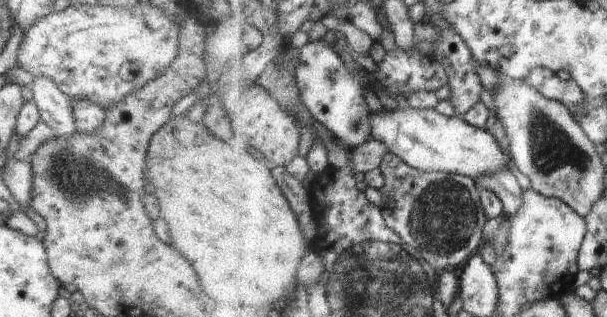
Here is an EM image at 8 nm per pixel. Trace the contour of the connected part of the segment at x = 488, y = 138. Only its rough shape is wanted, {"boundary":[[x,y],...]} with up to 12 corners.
{"boundary":[[437,109],[372,114],[372,137],[423,172],[509,169],[491,130]]}

